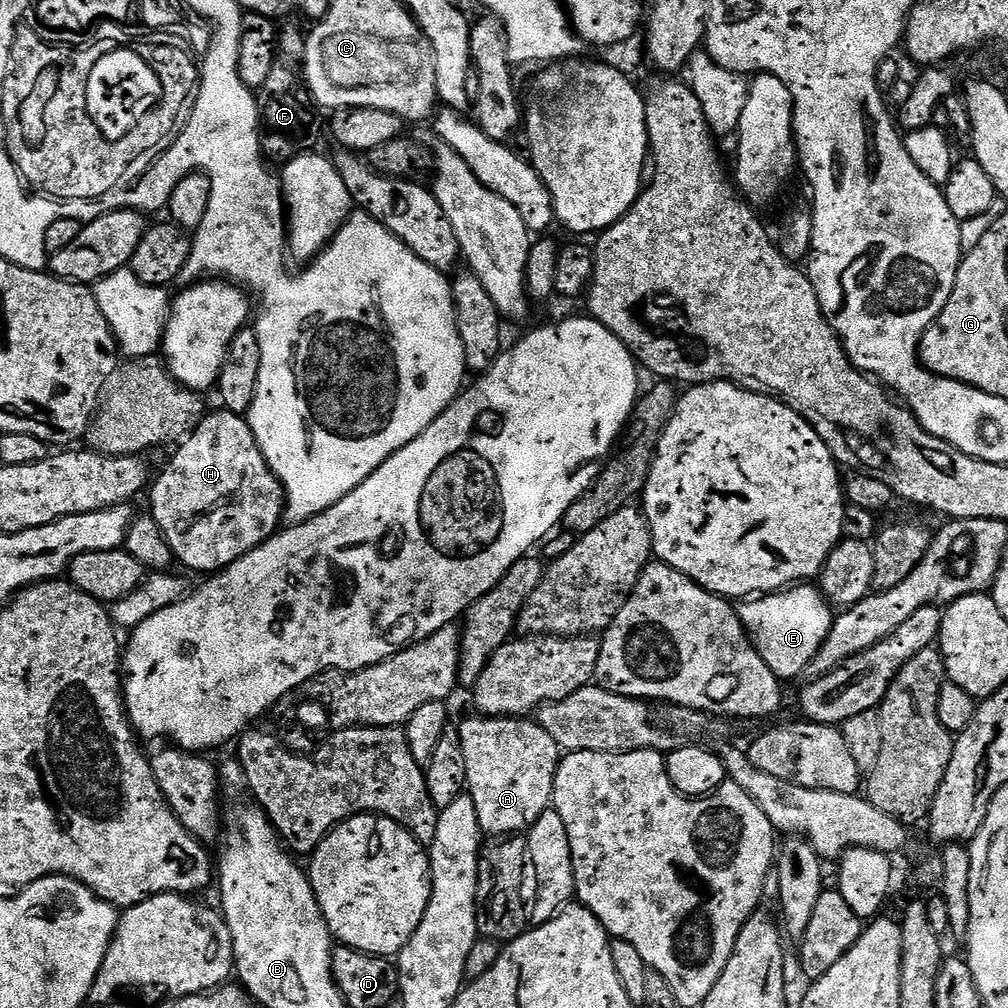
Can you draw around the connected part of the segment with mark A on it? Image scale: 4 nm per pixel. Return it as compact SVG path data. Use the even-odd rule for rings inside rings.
M472 714L469 720L459 721L462 755L466 758L466 795L478 810L478 826L488 838L507 838L527 833L543 812L552 808L554 778L562 759L562 749L539 722L532 718L510 716L482 716Z

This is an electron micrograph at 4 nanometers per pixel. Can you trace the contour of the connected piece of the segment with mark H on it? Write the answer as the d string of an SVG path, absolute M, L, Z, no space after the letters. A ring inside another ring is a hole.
M217 410L217 412L209 411L202 418L202 422L198 427L185 440L181 440L173 452L176 453L173 454L172 461L161 470L160 477L157 480L155 477L151 481L150 493L152 492L152 508L150 508L150 515L154 518L154 522L158 522L158 526L162 526L162 534L166 534L166 542L170 542L172 555L179 563L181 560L192 572L215 574L221 568L228 568L238 558L242 558L247 552L254 550L259 544L263 544L265 540L269 540L271 536L276 535L284 520L284 506L286 503L284 486L281 484L280 479L270 470L266 458L260 452L260 447L254 438L252 428L244 416L223 410Z

